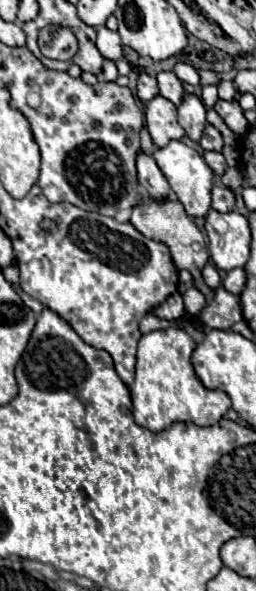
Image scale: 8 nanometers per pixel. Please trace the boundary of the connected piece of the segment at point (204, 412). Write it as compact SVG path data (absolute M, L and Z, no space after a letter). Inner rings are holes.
M169 326L167 330L153 330L143 334L137 350L137 372L129 386L133 398L133 416L139 426L151 432L161 432L173 422L195 422L197 426L211 426L225 416L231 408L231 398L223 390L209 390L197 378L191 354L195 350L195 340L191 334L179 326Z

